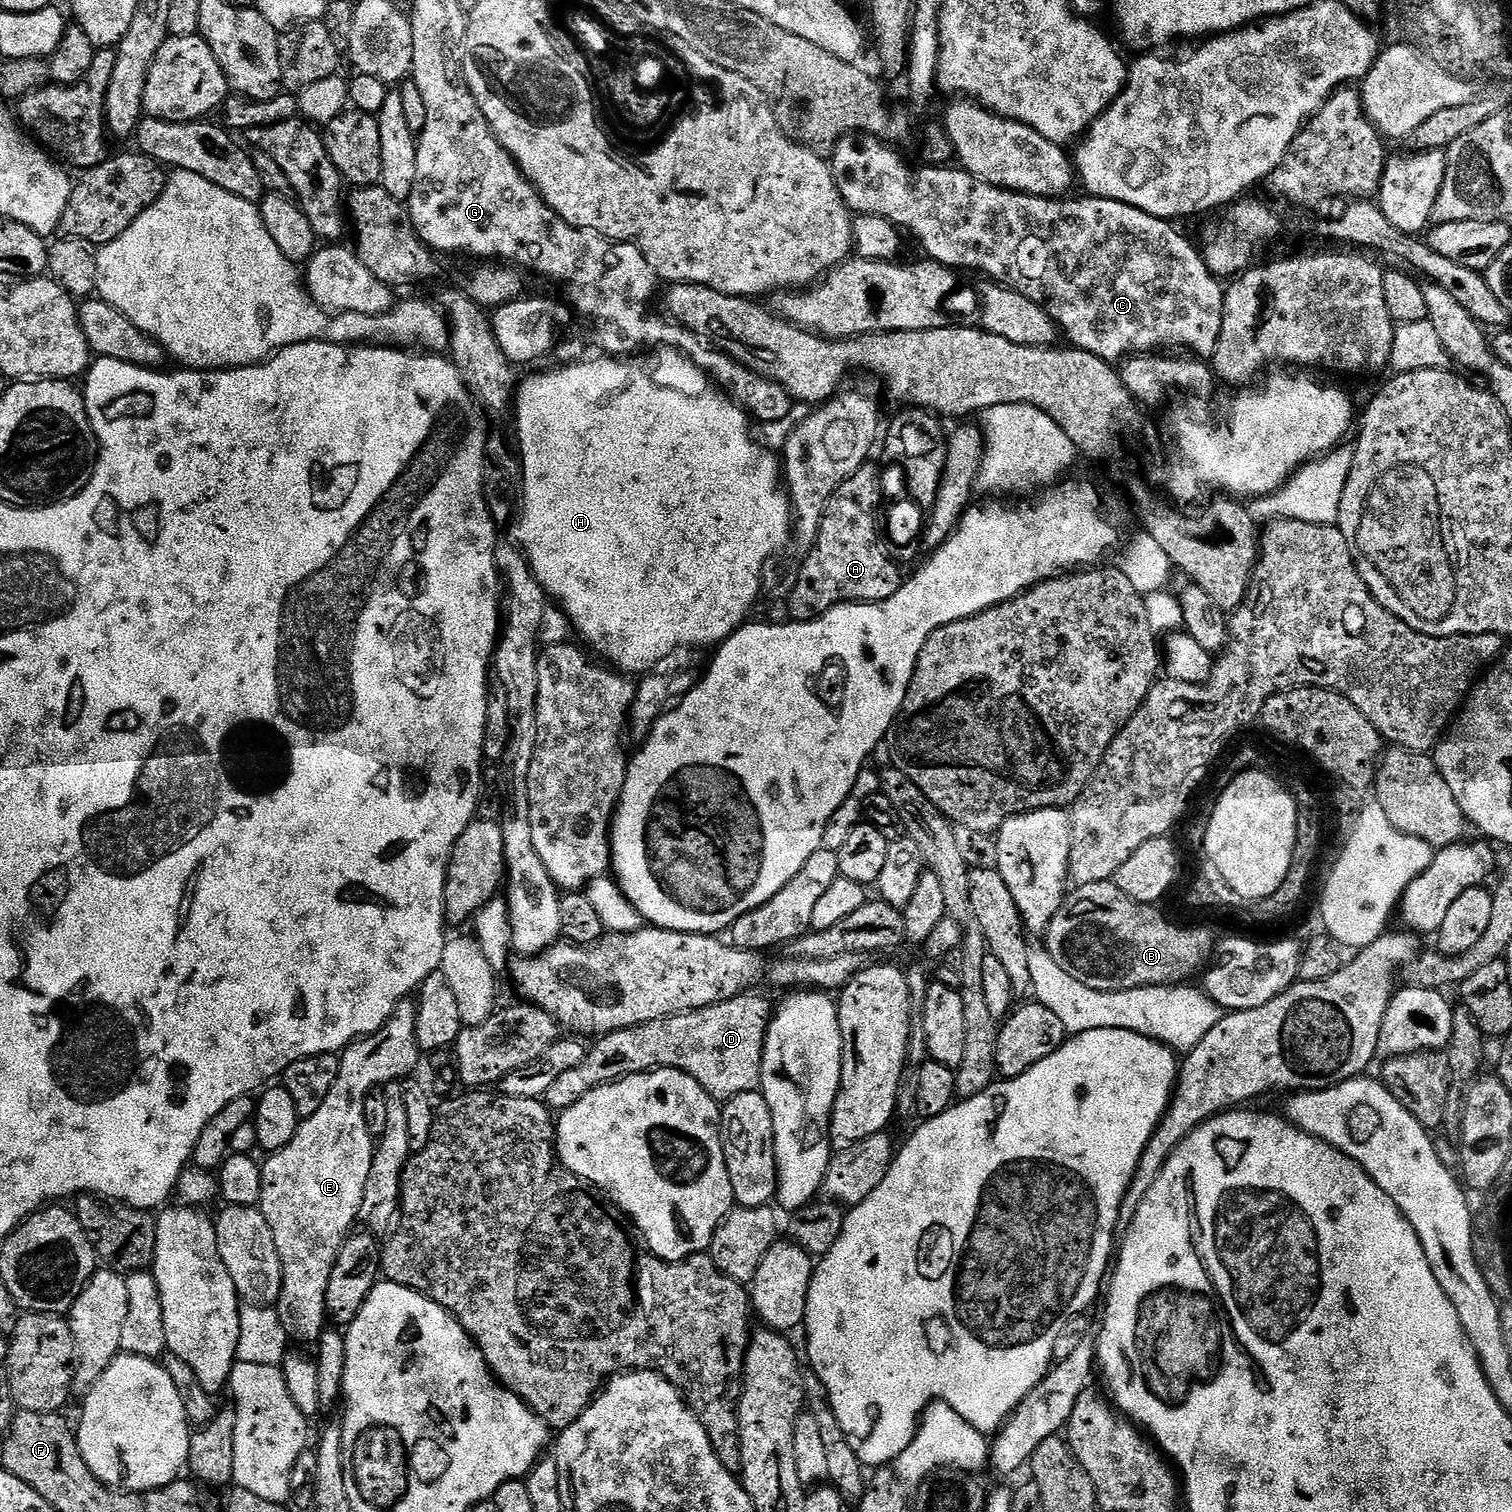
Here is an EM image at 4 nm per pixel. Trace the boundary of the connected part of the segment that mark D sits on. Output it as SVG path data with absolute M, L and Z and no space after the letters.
M760 994L735 996L726 1002L601 1035L597 1044L588 1048L586 1058L574 1070L561 1074L542 1099L549 1108L563 1110L598 1086L656 1068L677 1068L690 1074L717 1102L727 1102L743 1092L755 1092L760 1087L764 1039L774 1011L771 1003L768 1005L756 995Z

